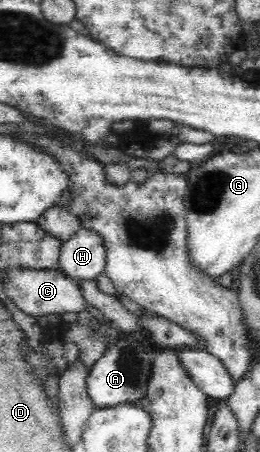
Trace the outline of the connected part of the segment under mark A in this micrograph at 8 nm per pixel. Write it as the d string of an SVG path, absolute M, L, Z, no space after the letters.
M121 339L115 346L106 348L105 354L89 370L87 393L97 408L137 402L145 394L149 370L151 370L151 358L137 339Z

